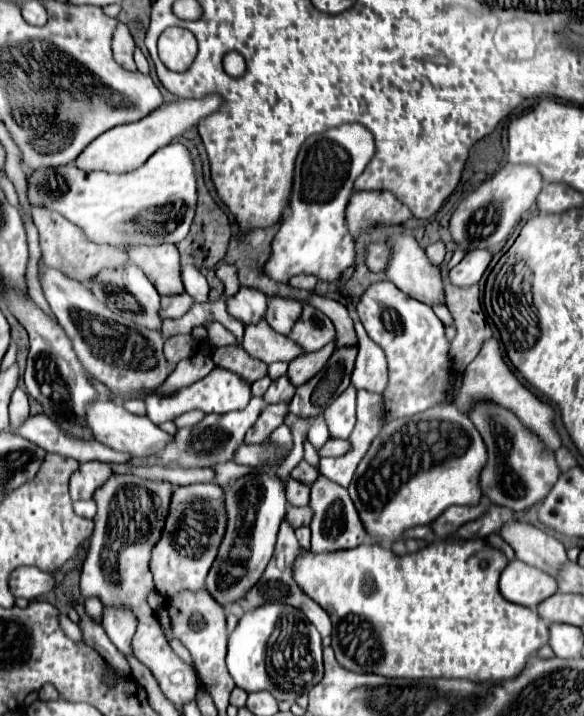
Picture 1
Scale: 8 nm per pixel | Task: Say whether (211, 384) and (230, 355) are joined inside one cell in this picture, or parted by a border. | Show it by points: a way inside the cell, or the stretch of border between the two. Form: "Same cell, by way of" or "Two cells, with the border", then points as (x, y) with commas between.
Two cells, with the border (217, 367), (229, 369), (229, 371), (233, 371), (234, 373), (236, 373), (236, 375), (239, 375), (241, 378)

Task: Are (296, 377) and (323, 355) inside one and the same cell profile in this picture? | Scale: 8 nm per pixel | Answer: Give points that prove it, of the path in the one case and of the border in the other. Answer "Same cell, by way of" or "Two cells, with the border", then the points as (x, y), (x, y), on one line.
Same cell, by way of (297, 377)

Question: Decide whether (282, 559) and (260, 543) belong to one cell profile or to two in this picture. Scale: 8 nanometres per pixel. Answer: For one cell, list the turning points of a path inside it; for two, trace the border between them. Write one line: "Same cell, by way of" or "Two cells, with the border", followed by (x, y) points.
Two cells, with the border (253, 587), (253, 584), (257, 583), (257, 580), (260, 579), (265, 568), (268, 566), (270, 559), (272, 559), (277, 534), (280, 525), (284, 521)

